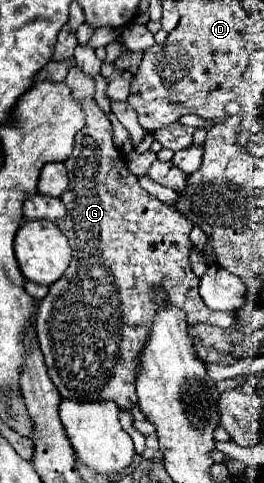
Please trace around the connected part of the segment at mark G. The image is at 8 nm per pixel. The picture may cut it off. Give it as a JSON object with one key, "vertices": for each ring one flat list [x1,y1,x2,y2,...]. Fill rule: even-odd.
{"vertices":[[73,67,65,83,71,87,73,97,83,105,83,111,87,115,87,125,75,137,73,153,65,161,71,185,61,197,67,207,67,215,57,221,57,227,69,239,73,259,63,277,49,287,47,297,39,301,35,313,35,329,49,369,49,377,59,389,61,397,73,401,115,401,119,407,131,409,137,405,135,357,139,357,139,349,143,347,143,341,147,341,147,333,151,331,151,321,155,317,155,301,149,299,153,287,161,285,167,289,169,303,187,311,189,325,203,321,209,325,227,327,231,321,235,321,235,313,219,313,203,305,203,299,197,291,199,279,193,273,189,261,189,233,193,225,187,221,187,217,179,217,179,213,175,213,175,207,149,195,137,183,137,177,127,169,123,153,113,145,113,127,93,99,95,81,81,69],[79,243,83,243,83,251,79,251]]}

